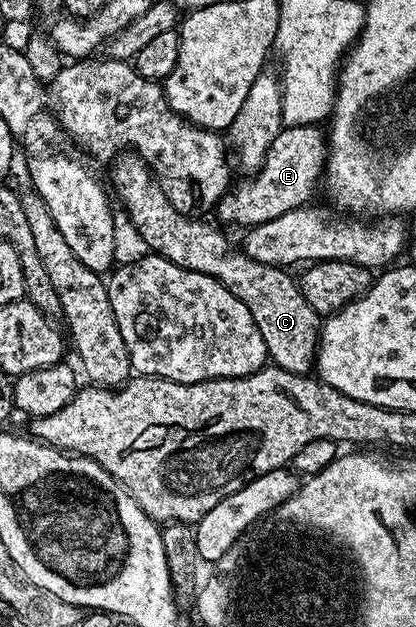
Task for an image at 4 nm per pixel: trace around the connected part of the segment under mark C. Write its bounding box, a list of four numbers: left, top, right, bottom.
[110,152,323,375]

